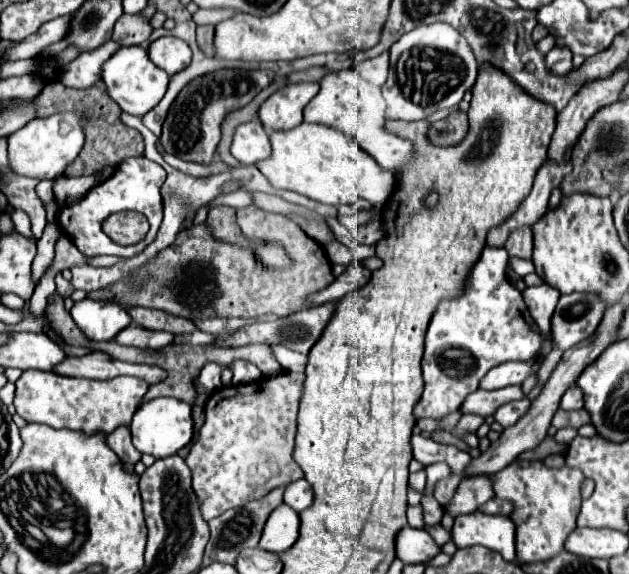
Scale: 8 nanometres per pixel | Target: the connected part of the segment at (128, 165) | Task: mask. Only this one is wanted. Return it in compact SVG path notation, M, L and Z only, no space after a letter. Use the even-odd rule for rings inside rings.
M130 158L124 160L122 164L116 166L114 174L110 178L106 178L104 182L100 182L98 186L94 186L80 202L66 206L58 212L58 224L64 230L64 234L68 234L74 242L74 246L84 254L84 256L100 256L100 254L108 254L108 256L120 256L120 258L132 258L136 254L140 254L150 242L154 242L156 232L160 228L162 222L162 196L160 196L160 186L166 180L166 170L156 164L150 162L148 158ZM122 210L134 210L140 212L148 218L150 222L150 230L148 236L138 242L136 246L120 246L114 240L110 240L104 232L102 232L102 222L116 212Z

